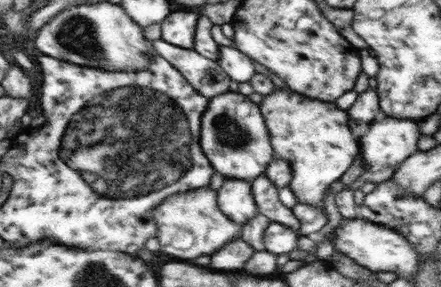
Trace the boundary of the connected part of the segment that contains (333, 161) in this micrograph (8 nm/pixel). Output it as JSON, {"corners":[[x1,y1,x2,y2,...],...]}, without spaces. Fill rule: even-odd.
{"corners":[[288,85,263,96,260,109,271,130,276,155,292,165,294,178,289,187,302,204,322,208,324,192,346,172,358,154,358,142,350,134,346,112,336,107,335,103,318,101,293,92]]}

